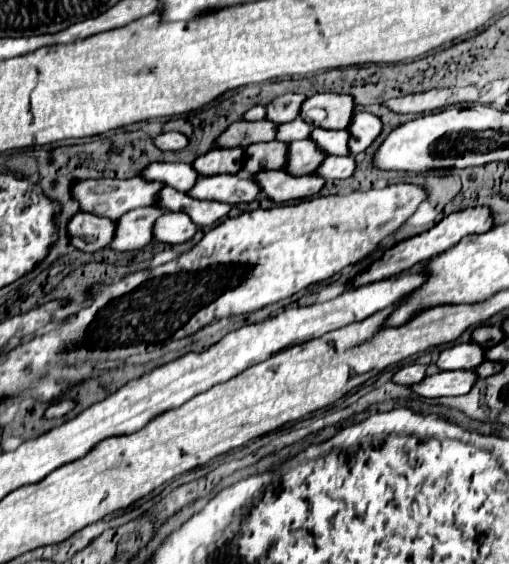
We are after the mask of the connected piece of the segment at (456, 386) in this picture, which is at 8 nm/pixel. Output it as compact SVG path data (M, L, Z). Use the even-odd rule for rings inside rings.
M458 370L458 372L438 372L426 376L422 382L412 384L412 392L428 398L438 396L460 396L470 392L472 384L476 382L476 374L472 370Z

